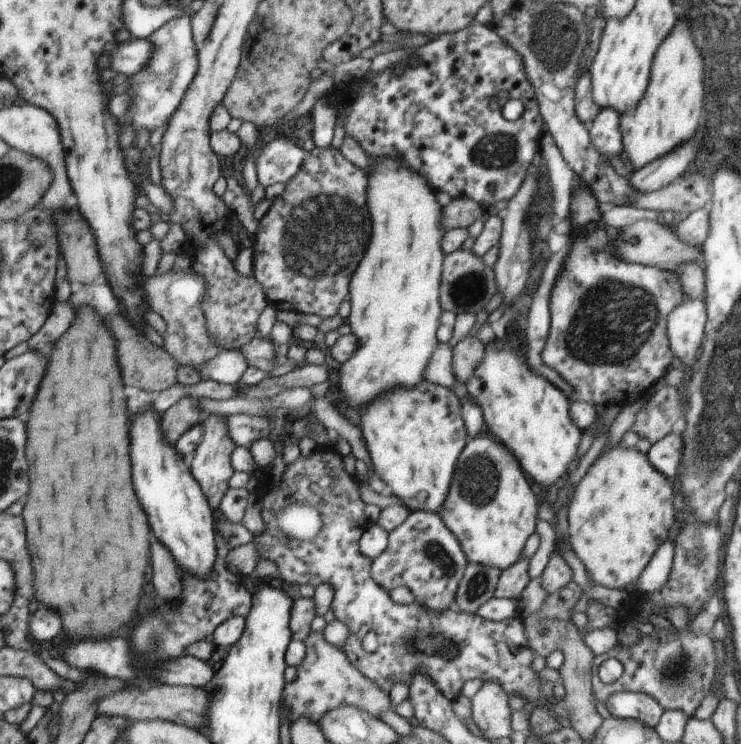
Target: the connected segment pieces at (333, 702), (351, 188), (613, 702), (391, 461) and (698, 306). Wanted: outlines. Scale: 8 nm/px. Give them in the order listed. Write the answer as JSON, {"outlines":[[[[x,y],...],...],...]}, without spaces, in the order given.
{"outlines":[[[[310,631],[303,640],[306,655],[300,665],[297,666],[296,678],[289,682],[285,688],[285,694],[281,700],[281,707],[290,708],[293,720],[300,717],[308,717],[318,724],[319,720],[329,712],[340,707],[353,706],[360,710],[370,712],[378,717],[384,710],[390,710],[392,700],[390,694],[378,688],[374,682],[370,682],[366,675],[349,661],[348,655],[341,648],[330,644],[324,638],[323,631]]],[[[331,145],[326,148],[315,147],[310,154],[310,162],[302,166],[298,176],[281,196],[273,200],[268,213],[255,225],[253,270],[254,278],[260,286],[264,286],[266,298],[277,311],[315,314],[326,319],[338,314],[340,304],[348,296],[350,276],[362,260],[370,240],[370,214],[364,204],[366,174]]],[[[620,692],[606,700],[606,708],[614,717],[640,720],[645,726],[655,728],[666,708],[657,698],[642,692]]],[[[424,380],[414,388],[396,388],[384,398],[370,402],[370,406],[366,406],[360,416],[359,429],[364,436],[372,468],[386,484],[390,484],[391,494],[402,501],[410,512],[426,510],[440,514],[450,492],[456,460],[468,445],[464,424],[461,402],[456,394],[444,386]]],[[[701,297],[676,306],[666,318],[666,334],[676,356],[686,368],[694,366],[696,350],[702,344],[707,312]]]]}

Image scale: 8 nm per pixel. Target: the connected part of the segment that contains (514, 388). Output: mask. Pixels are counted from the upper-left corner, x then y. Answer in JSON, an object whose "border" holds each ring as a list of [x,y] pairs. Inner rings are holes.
{"border":[[[500,327],[494,342],[485,346],[484,360],[476,372],[470,376],[467,388],[474,402],[482,408],[484,423],[490,435],[500,438],[512,455],[522,462],[522,470],[549,490],[568,470],[568,464],[574,460],[580,430],[570,420],[570,404],[566,396],[554,388],[548,380],[534,374],[520,354],[520,340],[516,334],[507,334]]]}

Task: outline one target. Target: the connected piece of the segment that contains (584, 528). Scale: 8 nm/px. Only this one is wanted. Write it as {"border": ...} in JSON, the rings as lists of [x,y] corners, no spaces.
{"border":[[[617,445],[600,455],[586,475],[574,486],[576,490],[568,505],[568,538],[570,547],[584,564],[594,584],[608,589],[632,586],[640,578],[660,544],[668,540],[676,510],[674,490],[664,476],[650,464],[646,454],[641,454],[635,447],[622,448]]]}

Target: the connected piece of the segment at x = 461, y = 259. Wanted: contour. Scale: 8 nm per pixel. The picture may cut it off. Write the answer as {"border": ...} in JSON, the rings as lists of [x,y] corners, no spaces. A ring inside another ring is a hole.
{"border":[[[456,250],[449,254],[442,270],[442,287],[440,302],[444,311],[454,312],[457,316],[463,313],[478,315],[486,309],[486,304],[496,294],[494,270],[482,262],[482,257],[472,254],[470,250]]]}

